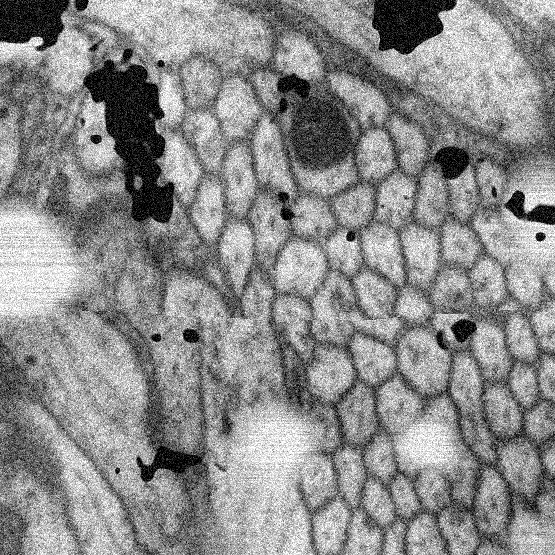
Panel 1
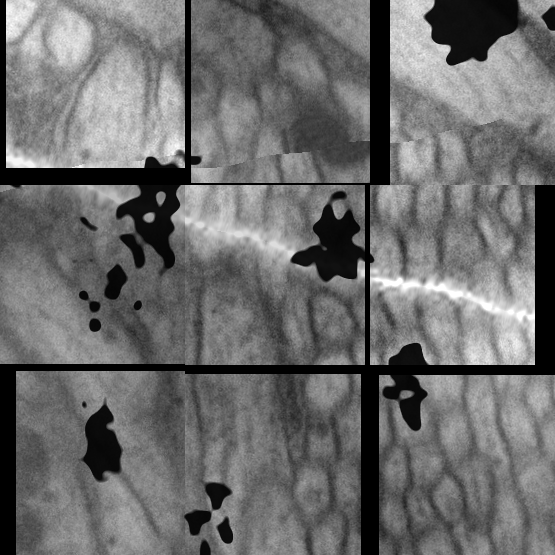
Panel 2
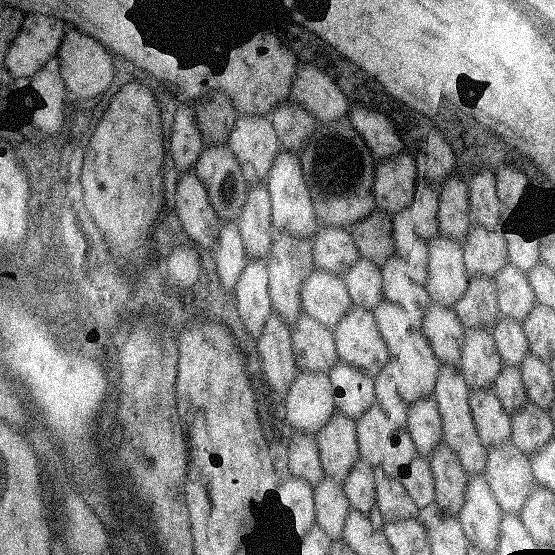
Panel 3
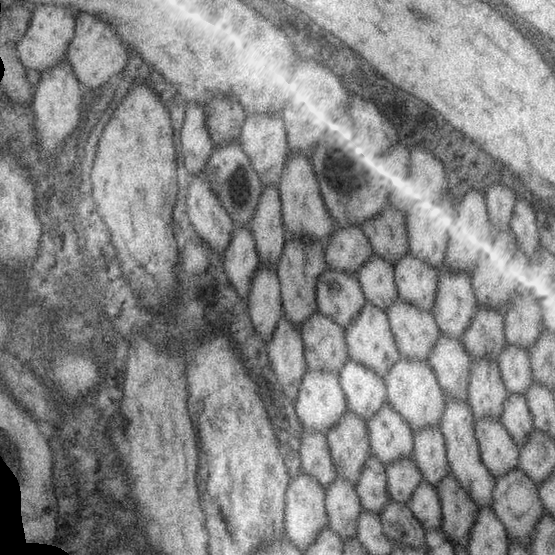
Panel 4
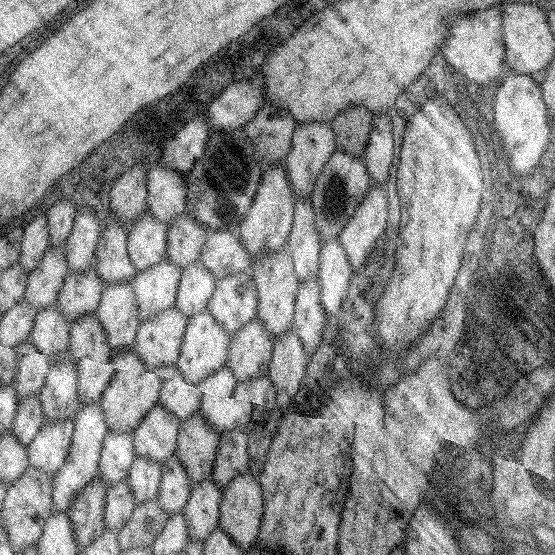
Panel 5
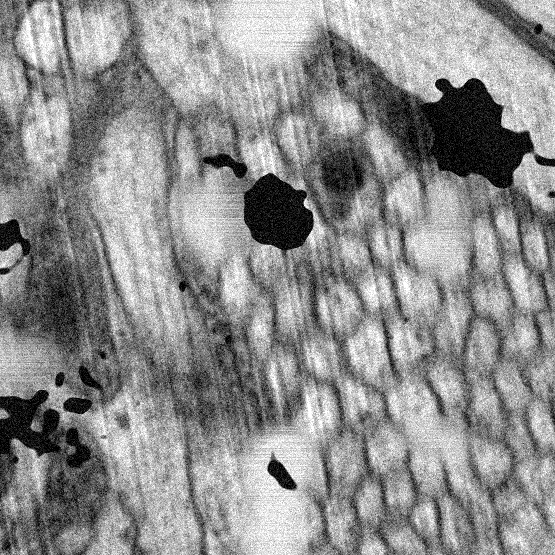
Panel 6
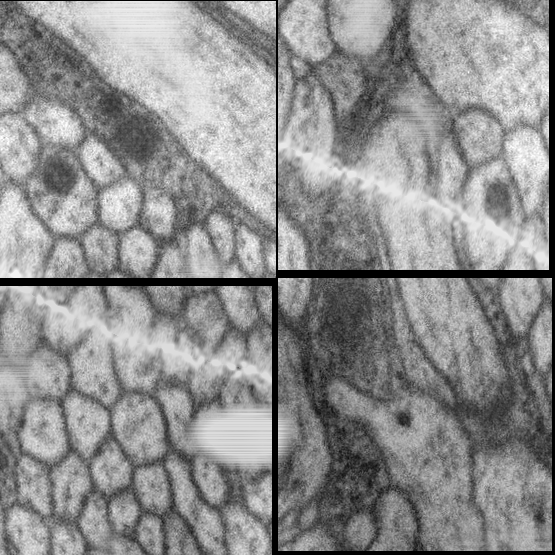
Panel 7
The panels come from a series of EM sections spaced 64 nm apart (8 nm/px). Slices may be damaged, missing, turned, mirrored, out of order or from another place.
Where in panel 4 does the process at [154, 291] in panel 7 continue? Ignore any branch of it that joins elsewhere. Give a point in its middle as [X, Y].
[463, 252]

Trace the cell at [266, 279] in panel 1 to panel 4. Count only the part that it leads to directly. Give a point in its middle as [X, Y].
[286, 353]

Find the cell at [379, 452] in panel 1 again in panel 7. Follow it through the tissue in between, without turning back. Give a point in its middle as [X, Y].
[94, 524]

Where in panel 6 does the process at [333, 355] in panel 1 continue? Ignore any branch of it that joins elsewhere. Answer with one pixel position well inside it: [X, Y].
[317, 417]

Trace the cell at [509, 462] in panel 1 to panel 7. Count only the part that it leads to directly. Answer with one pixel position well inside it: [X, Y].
[249, 548]

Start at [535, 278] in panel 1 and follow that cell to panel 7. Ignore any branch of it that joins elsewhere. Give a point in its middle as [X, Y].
[263, 345]

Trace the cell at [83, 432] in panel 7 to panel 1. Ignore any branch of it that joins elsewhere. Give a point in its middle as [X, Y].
[374, 362]

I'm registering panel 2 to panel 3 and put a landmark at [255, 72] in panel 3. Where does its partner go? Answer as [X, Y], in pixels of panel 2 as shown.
[240, 54]

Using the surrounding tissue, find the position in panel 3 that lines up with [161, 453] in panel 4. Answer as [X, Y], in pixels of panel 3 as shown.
[150, 462]

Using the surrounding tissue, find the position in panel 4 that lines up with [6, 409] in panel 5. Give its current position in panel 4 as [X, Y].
[542, 418]

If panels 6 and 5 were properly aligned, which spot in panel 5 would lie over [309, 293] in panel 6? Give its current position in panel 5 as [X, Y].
[259, 297]

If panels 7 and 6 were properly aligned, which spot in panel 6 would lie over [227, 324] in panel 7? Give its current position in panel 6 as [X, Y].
[518, 318]

